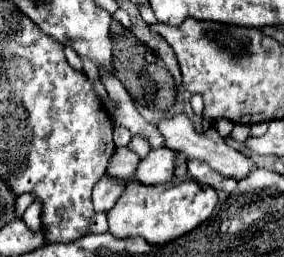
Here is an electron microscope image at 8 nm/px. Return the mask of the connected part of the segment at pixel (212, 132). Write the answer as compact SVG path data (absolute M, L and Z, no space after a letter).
M176 114L172 118L164 118L156 124L158 132L162 134L164 138L164 146L168 146L170 150L176 150L180 154L184 154L186 158L196 158L200 162L208 162L208 166L212 166L212 170L216 170L218 174L226 176L226 178L234 178L236 182L248 178L254 170L256 170L256 164L252 158L248 158L246 154L234 150L232 146L224 144L224 140L218 136L216 128L214 128L214 122L210 122L210 128L202 134L198 134L190 122L190 118L186 114Z

